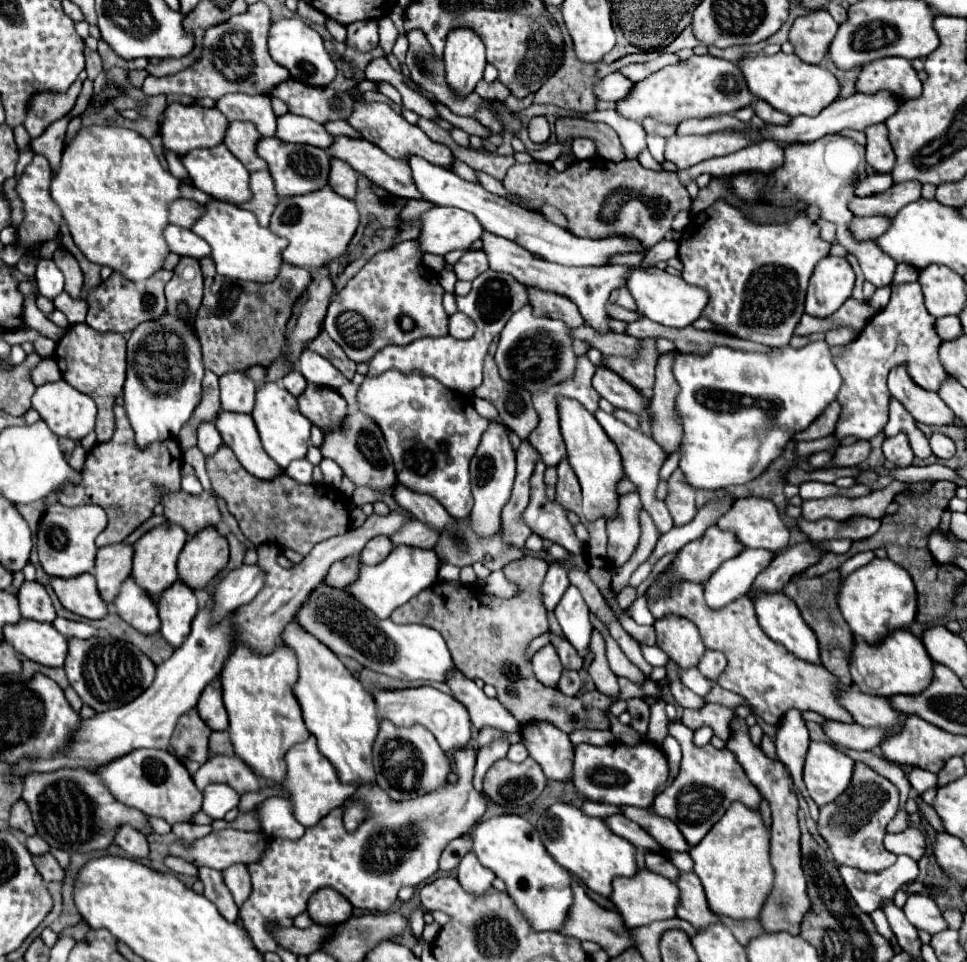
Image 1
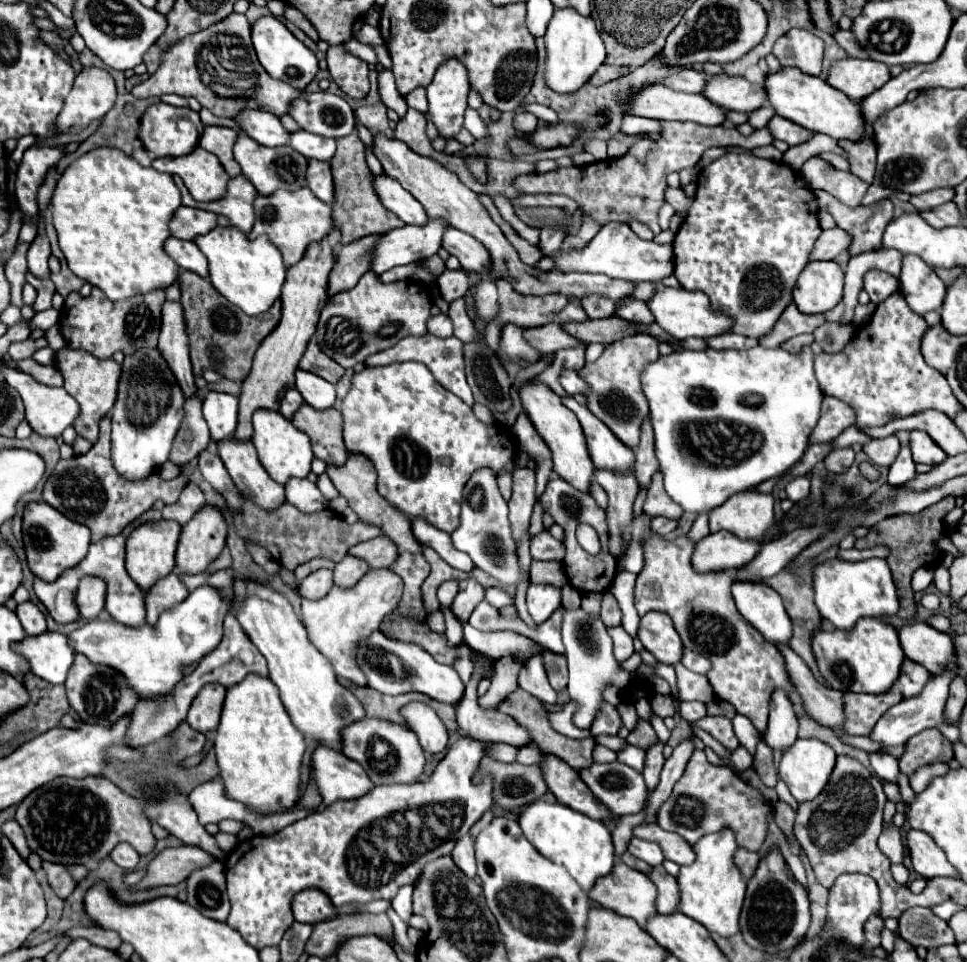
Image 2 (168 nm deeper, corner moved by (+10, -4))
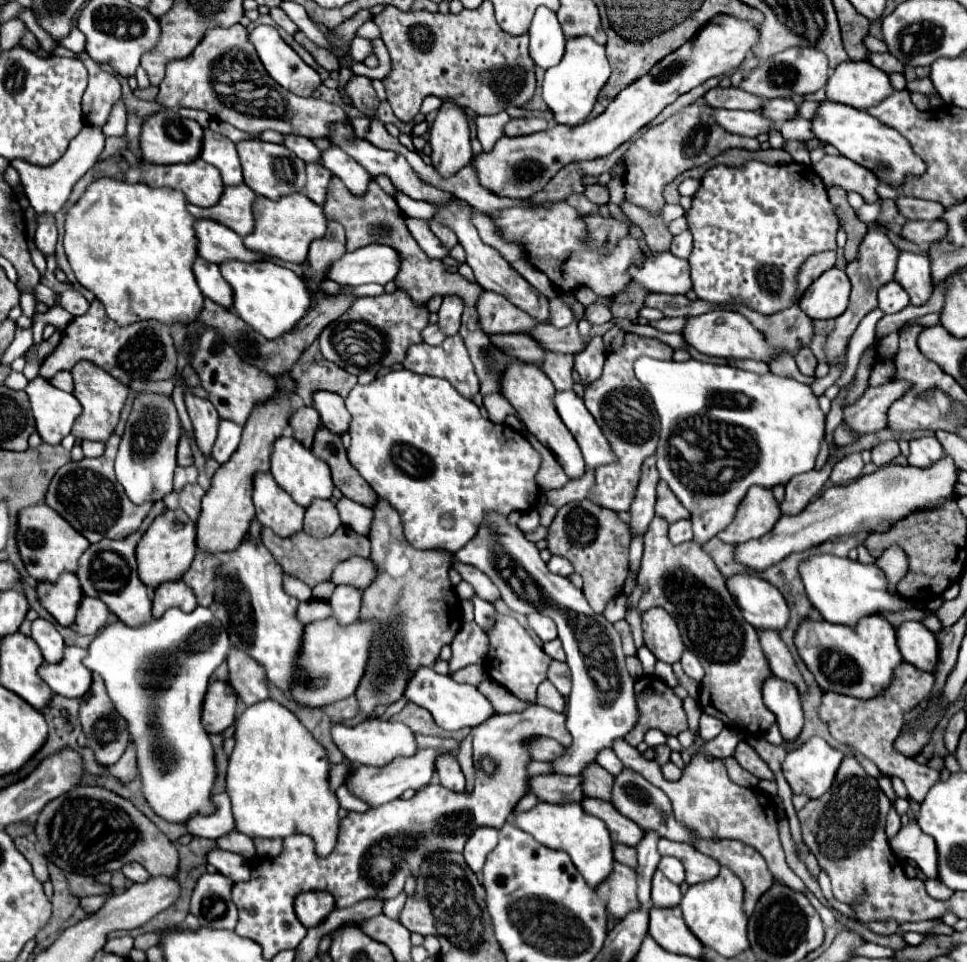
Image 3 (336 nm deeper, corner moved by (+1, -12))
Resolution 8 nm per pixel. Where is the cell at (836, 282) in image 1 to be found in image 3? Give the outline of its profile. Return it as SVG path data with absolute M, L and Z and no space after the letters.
M838 267L822 273L802 295L800 309L810 319L836 319L848 307L850 281Z

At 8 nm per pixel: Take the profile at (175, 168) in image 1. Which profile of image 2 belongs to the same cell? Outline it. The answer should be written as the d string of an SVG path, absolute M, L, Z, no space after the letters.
M175 175L173 180L177 185L179 191L181 191L181 199L183 199L183 205L189 205L189 207L199 207L199 209L205 209L205 211L213 211L217 215L225 215L231 225L239 227L241 231L249 233L253 229L253 221L255 221L255 211L253 211L253 201L257 199L257 189L253 189L253 183L247 179L247 177L233 177L229 181L229 187L227 187L227 195L219 201L213 201L213 203L197 203L191 193L187 191L182 179Z

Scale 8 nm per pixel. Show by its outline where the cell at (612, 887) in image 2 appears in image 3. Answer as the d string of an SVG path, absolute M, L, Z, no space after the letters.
M614 863L612 875L596 887L596 893L602 901L606 901L608 913L612 913L618 919L624 919L630 911L638 909L636 871L626 865Z

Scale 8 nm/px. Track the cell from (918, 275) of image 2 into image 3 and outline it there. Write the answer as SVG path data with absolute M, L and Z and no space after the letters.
M902 251L898 257L894 281L904 287L910 295L912 305L924 305L932 295L932 281L930 281L930 261L926 255Z

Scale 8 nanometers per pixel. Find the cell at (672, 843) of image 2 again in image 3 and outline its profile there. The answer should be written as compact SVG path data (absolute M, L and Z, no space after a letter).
M660 839L658 841L658 851L660 851L660 855L678 857L682 861L682 865L686 869L686 883L688 885L710 881L710 879L714 879L720 873L718 861L714 861L708 855L702 855L692 845L684 845L684 843L674 843L674 841L668 841L668 839Z

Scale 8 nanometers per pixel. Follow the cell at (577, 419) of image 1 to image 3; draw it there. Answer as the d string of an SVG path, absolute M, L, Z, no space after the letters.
M512 361L506 367L506 373L502 373L502 397L506 397L510 401L510 405L516 409L516 415L522 419L522 423L526 425L526 429L544 445L548 447L554 457L558 459L558 463L562 465L562 469L566 471L566 475L570 479L578 479L584 475L584 459L582 453L578 449L578 443L574 441L572 433L566 429L566 425L562 425L562 419L558 417L558 413L554 411L554 397L556 389L552 385L552 381L546 377L546 373L532 365L532 363L522 363L522 361Z

